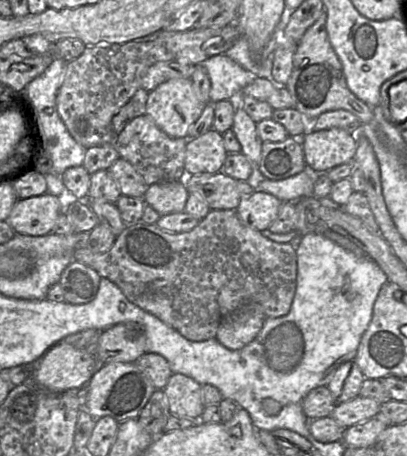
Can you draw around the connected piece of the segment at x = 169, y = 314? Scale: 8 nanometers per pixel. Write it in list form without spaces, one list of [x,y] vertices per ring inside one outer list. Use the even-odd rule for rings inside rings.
[[[211,210],[200,220],[199,224],[190,231],[175,233],[161,229],[156,223],[146,224],[138,222],[126,226],[116,237],[113,246],[104,253],[94,253],[86,245],[74,251],[73,260],[93,268],[101,277],[114,282],[128,298],[128,300],[143,310],[155,315],[164,323],[177,330],[184,338],[191,341],[203,341],[215,338],[222,316],[235,310],[247,302],[255,302],[262,306],[266,318],[276,318],[286,315],[291,307],[296,290],[297,256],[294,243],[277,243],[263,236],[259,230],[244,225],[238,217],[236,210]]]

